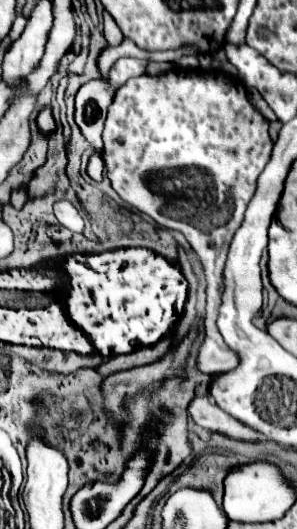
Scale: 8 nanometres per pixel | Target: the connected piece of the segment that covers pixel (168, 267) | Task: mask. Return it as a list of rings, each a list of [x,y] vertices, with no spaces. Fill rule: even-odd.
[[[116,249],[104,253],[74,253],[58,263],[62,273],[62,305],[68,319],[80,327],[90,339],[96,353],[104,357],[132,353],[134,349],[158,343],[162,337],[172,333],[178,323],[178,315],[184,311],[188,283],[180,273],[178,265],[166,261],[150,249]]]

